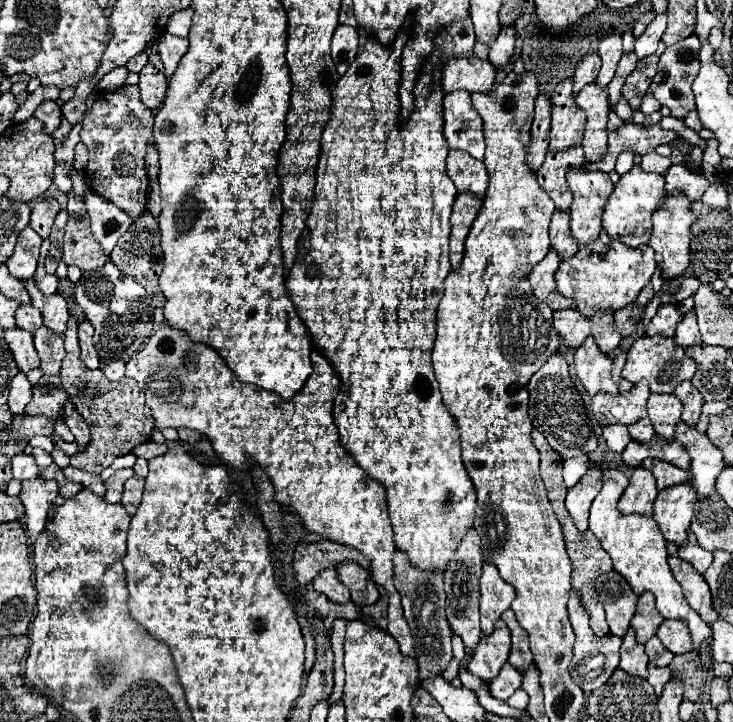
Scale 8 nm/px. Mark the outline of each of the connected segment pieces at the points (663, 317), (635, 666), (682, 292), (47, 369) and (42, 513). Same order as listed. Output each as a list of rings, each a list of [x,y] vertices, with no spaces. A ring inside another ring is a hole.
[[[666,303],[658,307],[658,313],[650,319],[648,327],[646,327],[646,335],[656,335],[662,333],[666,337],[674,337],[676,325],[682,319],[682,313],[678,311],[678,307],[674,303]]]
[[[632,627],[624,635],[624,641],[620,647],[620,669],[638,677],[648,675],[648,657],[644,653],[644,645],[636,641],[636,633]]]
[[[688,277],[688,279],[684,279],[684,281],[680,283],[680,287],[674,291],[674,299],[676,299],[676,301],[682,301],[682,299],[694,295],[698,287],[700,287],[700,281],[698,281],[696,277]]]
[[[40,327],[34,333],[34,345],[40,355],[40,369],[44,373],[60,373],[60,363],[64,359],[64,335],[52,333],[48,327]]]
[[[28,479],[22,481],[20,499],[26,509],[26,527],[32,541],[44,531],[48,521],[48,511],[54,505],[54,499],[58,495],[58,485],[54,479]]]

